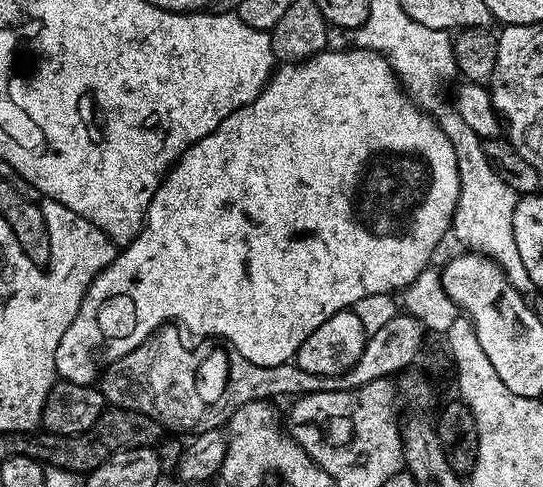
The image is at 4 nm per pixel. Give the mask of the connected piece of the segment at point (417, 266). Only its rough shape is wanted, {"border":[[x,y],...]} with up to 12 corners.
{"border":[[376,50],[281,65],[164,175],[56,372],[161,326],[259,366],[403,291],[454,144]]}

